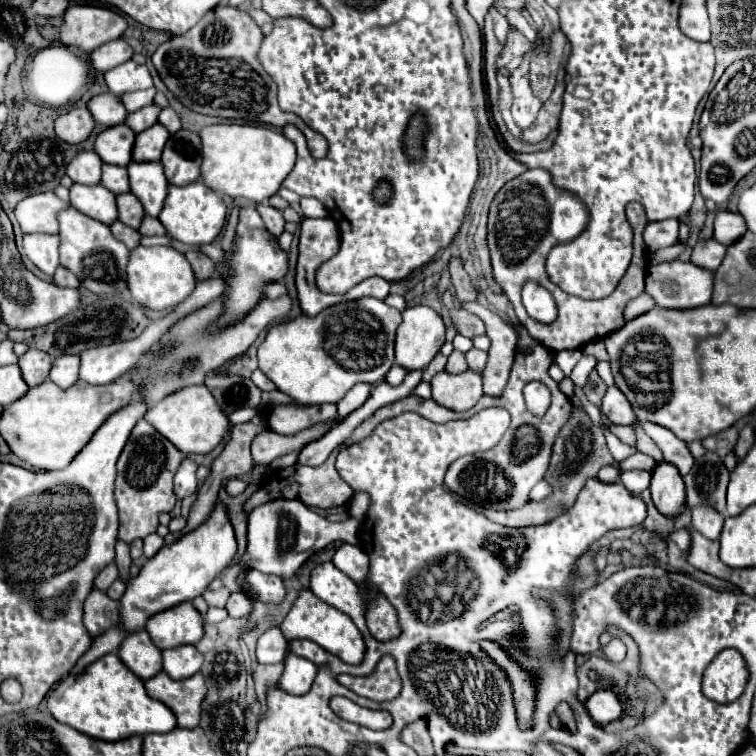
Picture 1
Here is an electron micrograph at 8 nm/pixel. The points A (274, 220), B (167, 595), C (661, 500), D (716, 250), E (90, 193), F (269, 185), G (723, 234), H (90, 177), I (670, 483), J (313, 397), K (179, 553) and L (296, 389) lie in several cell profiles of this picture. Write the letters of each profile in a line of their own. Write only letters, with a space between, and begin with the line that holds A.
A
B K
C I
D
E
F
G
H
J L

